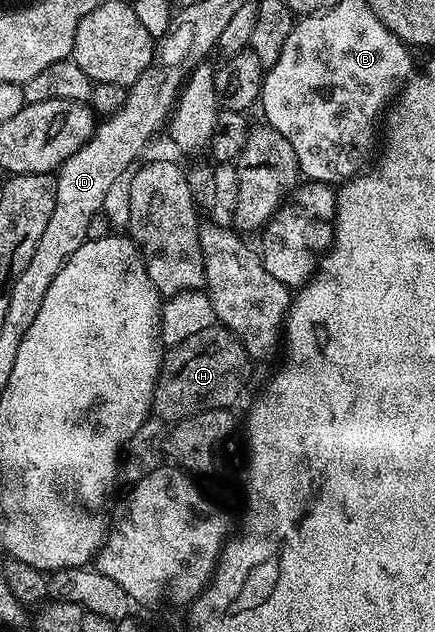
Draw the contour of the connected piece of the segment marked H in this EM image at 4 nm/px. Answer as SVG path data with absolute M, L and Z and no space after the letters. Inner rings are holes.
M216 323L208 331L192 335L183 345L173 346L163 356L166 373L158 372L162 389L154 389L153 412L169 423L177 423L209 409L230 409L241 399L250 381L250 364L251 355L238 336Z

